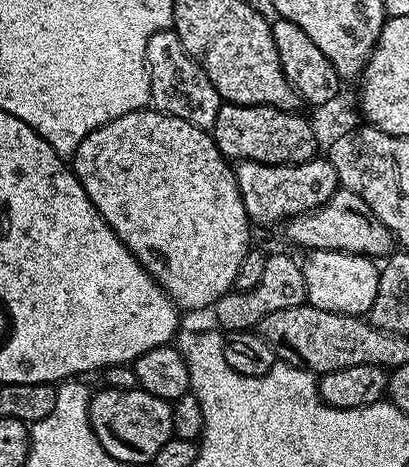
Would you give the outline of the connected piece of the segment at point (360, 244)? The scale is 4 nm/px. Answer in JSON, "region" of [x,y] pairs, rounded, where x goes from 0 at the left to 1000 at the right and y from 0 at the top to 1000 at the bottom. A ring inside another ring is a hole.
{"region":[[[826,403],[768,454],[716,463],[689,482],[689,488],[692,505],[707,520],[724,522],[731,531],[751,531],[748,535],[861,540],[900,552],[944,552],[961,540],[956,495],[897,452],[885,424],[851,403]]]}

